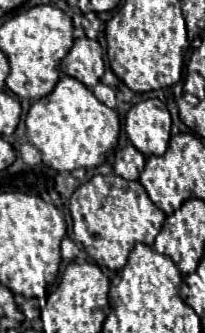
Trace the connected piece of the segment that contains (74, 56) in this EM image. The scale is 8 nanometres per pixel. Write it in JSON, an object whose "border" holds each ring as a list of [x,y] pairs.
{"border":[[[87,37],[75,39],[71,51],[61,61],[61,71],[65,75],[81,81],[89,89],[95,87],[99,83],[99,79],[103,77],[103,71],[105,71],[101,45],[93,39],[87,39]]]}

